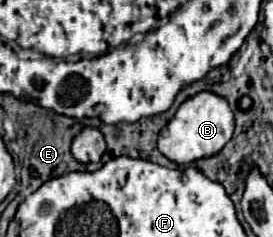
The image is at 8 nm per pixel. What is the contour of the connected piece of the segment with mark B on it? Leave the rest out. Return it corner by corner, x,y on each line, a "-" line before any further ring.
199,92
197,96
185,100
173,120
161,130
159,152
175,164
191,164
199,158
211,158
219,154
221,148
231,140
233,128
233,112
227,100
211,92

